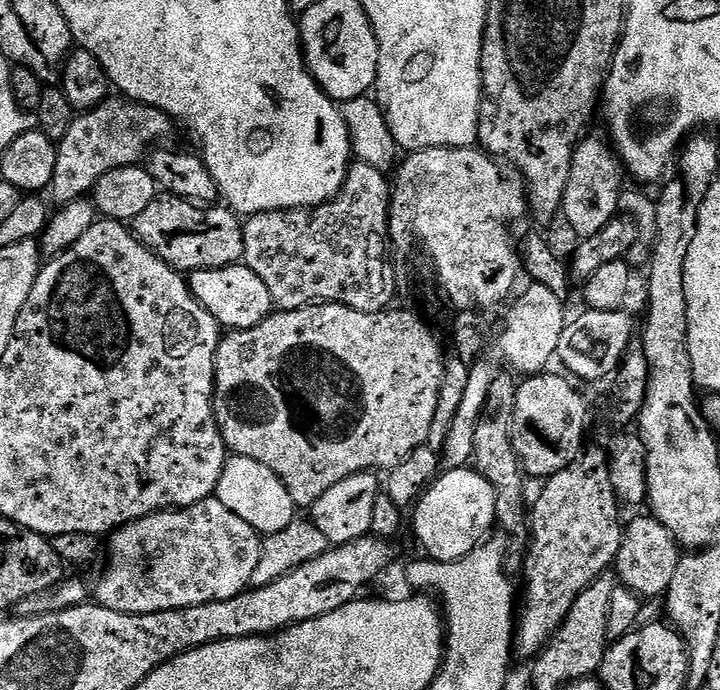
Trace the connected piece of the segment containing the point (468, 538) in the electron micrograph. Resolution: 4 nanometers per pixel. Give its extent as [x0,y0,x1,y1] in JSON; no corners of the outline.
[412,467,496,564]

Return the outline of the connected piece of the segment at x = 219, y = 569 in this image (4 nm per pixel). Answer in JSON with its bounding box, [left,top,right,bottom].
[94,498,262,616]

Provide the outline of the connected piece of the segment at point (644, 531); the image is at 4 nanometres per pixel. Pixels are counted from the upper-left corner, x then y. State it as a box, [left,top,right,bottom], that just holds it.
[614,514,682,597]

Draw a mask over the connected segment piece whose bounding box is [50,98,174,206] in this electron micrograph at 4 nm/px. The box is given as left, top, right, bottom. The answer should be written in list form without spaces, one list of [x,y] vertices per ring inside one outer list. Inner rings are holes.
[[[109,98],[103,100],[96,108],[91,108],[88,112],[81,112],[72,121],[66,136],[61,138],[56,149],[56,165],[54,166],[54,178],[50,185],[50,193],[57,201],[57,205],[63,206],[87,197],[96,183],[105,178],[111,177],[119,168],[128,168],[131,164],[136,164],[148,156],[153,146],[164,142],[172,132],[174,121],[172,117],[145,104],[138,104],[134,100],[127,98]]]

